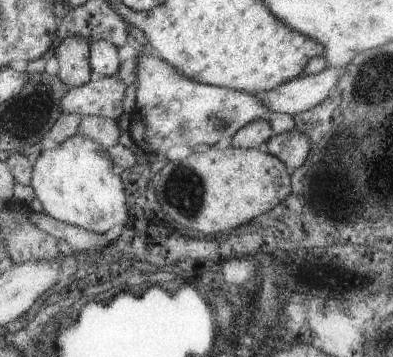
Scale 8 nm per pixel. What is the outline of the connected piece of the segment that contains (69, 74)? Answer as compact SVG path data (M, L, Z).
M81 36L66 37L55 49L59 64L57 77L69 87L82 86L94 77L88 58L89 43Z

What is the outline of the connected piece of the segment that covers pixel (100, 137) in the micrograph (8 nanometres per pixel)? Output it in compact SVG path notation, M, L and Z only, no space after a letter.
M84 115L77 133L95 140L106 150L120 144L122 135L117 121L96 115Z

